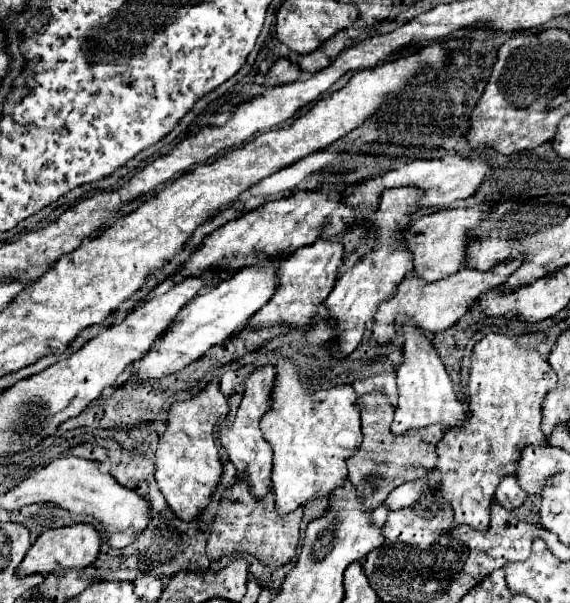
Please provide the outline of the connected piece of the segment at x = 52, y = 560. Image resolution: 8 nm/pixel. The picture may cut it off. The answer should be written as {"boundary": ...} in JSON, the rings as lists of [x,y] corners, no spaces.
{"boundary":[[[75,523],[69,527],[59,527],[59,529],[47,529],[43,531],[37,541],[31,545],[31,549],[27,551],[25,559],[21,561],[17,575],[29,575],[29,573],[53,573],[59,569],[81,569],[91,565],[97,559],[101,547],[101,533],[89,525],[89,523]]]}

